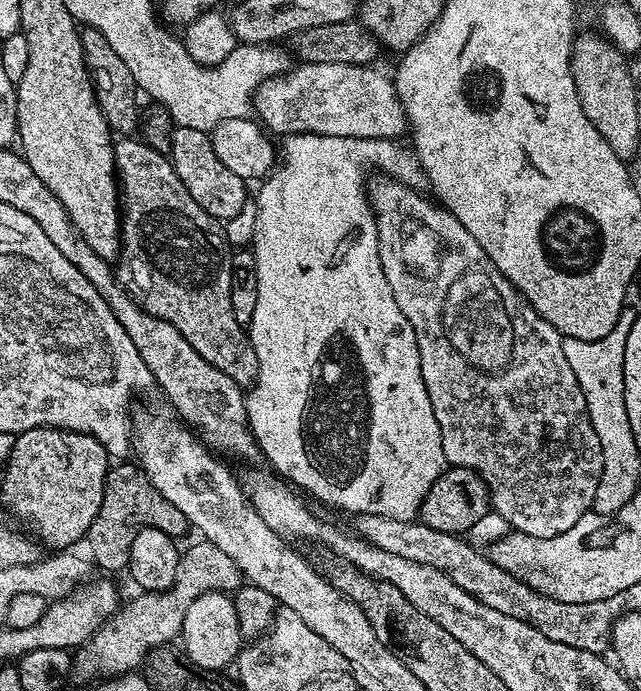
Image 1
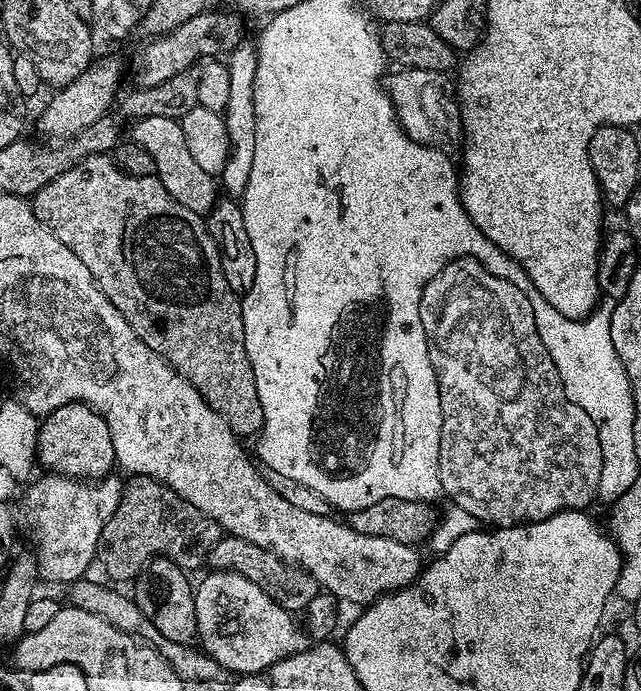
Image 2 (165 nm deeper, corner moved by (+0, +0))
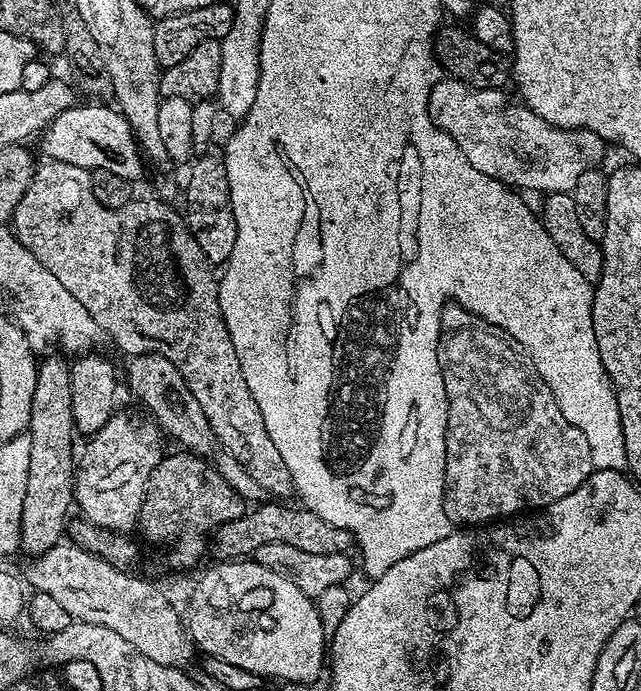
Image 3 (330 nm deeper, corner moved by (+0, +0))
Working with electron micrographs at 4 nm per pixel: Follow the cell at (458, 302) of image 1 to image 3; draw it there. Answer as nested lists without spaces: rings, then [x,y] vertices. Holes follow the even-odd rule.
[[[455,302],[449,303],[440,315],[440,349],[438,358],[442,366],[442,378],[446,386],[448,399],[448,425],[446,426],[446,474],[444,475],[444,509],[453,525],[456,526],[484,526],[489,522],[499,521],[501,518],[516,518],[519,512],[527,508],[543,510],[549,508],[554,502],[566,498],[566,494],[574,494],[582,482],[592,475],[594,469],[591,462],[590,448],[586,436],[566,422],[562,410],[558,410],[556,396],[546,386],[546,382],[538,374],[538,370],[524,353],[520,343],[510,334],[506,334],[497,324],[488,324],[475,311],[461,306]]]

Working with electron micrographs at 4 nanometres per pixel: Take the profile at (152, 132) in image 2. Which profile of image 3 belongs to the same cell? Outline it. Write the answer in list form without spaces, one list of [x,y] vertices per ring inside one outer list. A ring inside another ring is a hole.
[[[104,102],[81,103],[64,113],[58,114],[52,124],[42,132],[44,152],[48,160],[70,162],[70,166],[82,166],[86,169],[101,168],[122,178],[136,182],[140,171],[146,168],[136,145],[136,136],[130,130],[130,122],[115,107],[107,108]]]

